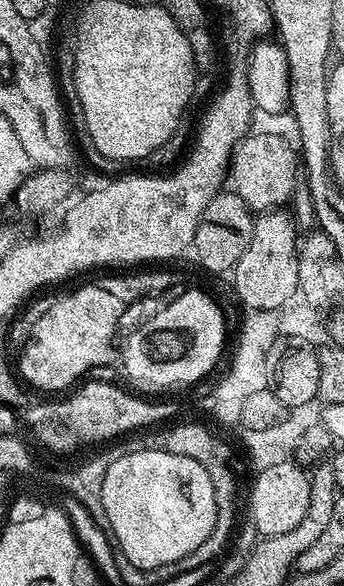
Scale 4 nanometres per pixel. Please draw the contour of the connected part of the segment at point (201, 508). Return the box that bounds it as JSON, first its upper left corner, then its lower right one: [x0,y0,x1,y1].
[102,447,216,570]

